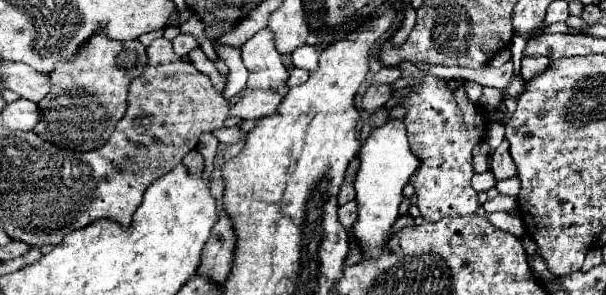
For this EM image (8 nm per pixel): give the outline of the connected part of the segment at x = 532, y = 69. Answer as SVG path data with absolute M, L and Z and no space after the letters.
M524 56L524 64L522 64L522 78L528 80L532 78L536 72L544 70L548 66L548 58L546 56Z

